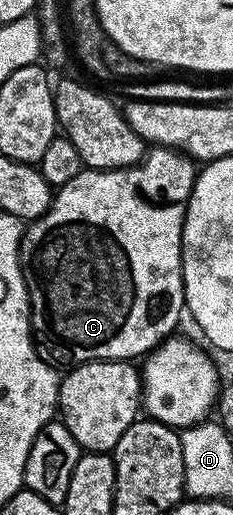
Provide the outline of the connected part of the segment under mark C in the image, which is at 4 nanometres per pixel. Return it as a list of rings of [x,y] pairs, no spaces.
[[[152,146],[139,163],[131,167],[122,167],[112,171],[84,169],[73,177],[64,187],[54,192],[51,207],[41,218],[34,220],[24,230],[19,244],[19,263],[23,266],[23,280],[27,286],[27,296],[31,306],[31,334],[35,346],[44,359],[54,360],[56,364],[78,365],[93,363],[97,359],[117,359],[135,361],[155,350],[185,315],[183,301],[183,222],[187,216],[187,203],[191,199],[191,191],[195,188],[197,174],[196,160],[182,151],[174,151],[171,147]]]

